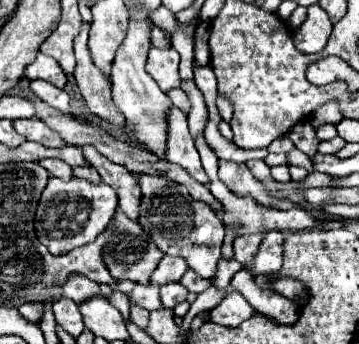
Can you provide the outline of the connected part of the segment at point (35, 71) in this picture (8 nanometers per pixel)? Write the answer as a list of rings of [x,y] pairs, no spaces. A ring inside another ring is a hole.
[[[39,53],[37,59],[35,59],[31,65],[27,65],[25,75],[27,75],[29,81],[33,81],[33,79],[43,79],[43,81],[53,83],[53,85],[59,87],[59,89],[63,89],[65,83],[67,83],[67,77],[65,77],[63,69],[59,67],[59,63],[57,63],[53,57],[47,57],[47,55],[43,55],[43,53]]]

